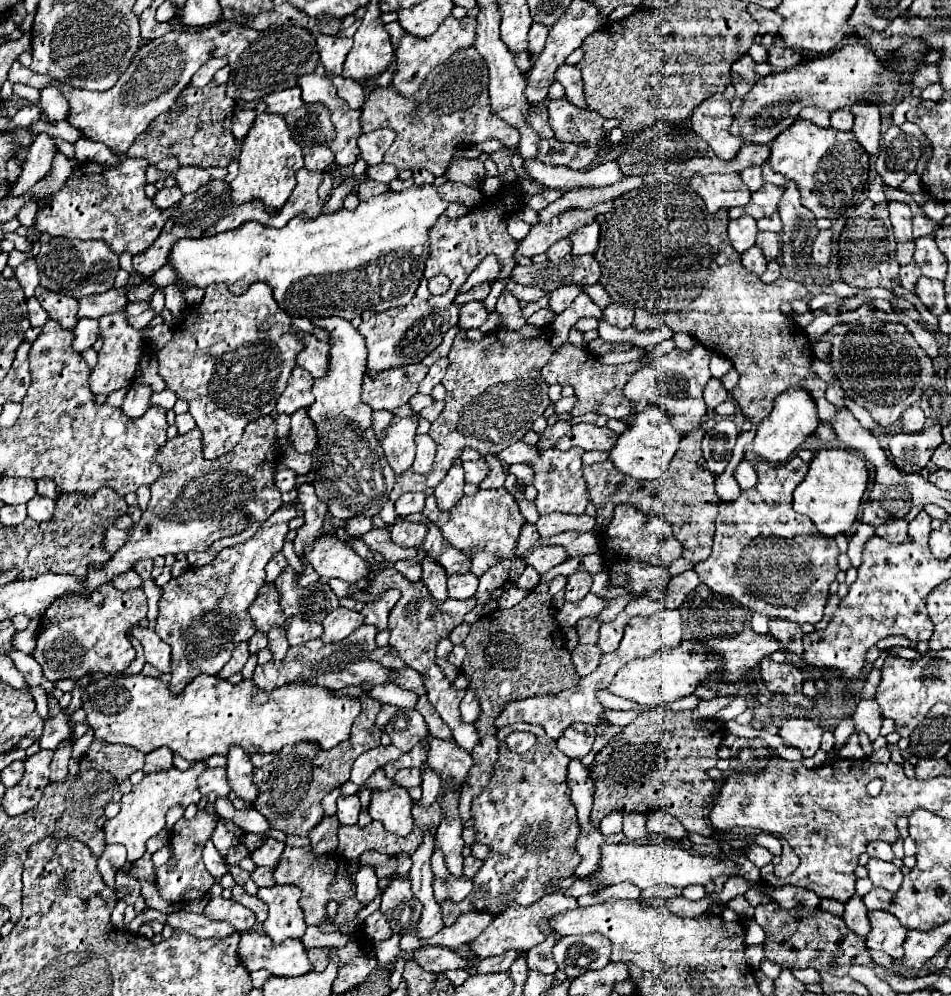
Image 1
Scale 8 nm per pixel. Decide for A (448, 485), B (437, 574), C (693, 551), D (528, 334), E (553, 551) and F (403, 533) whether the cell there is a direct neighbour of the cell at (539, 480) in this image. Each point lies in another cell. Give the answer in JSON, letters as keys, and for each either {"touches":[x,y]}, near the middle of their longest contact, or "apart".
{"A":"apart","B":"apart","C":{"touches":[586,483]},"D":{"touches":[508,446]},"E":"apart","F":"apart"}

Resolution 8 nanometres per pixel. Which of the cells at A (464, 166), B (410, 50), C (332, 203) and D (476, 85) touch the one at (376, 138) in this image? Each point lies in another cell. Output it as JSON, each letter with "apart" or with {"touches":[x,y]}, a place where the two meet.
{"A":"apart","B":"apart","C":"apart","D":{"touches":[392,141]}}

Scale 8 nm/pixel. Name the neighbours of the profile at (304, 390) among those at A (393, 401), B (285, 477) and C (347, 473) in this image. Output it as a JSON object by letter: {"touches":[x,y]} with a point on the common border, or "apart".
{"A":"apart","B":"apart","C":{"touches":[311,393]}}

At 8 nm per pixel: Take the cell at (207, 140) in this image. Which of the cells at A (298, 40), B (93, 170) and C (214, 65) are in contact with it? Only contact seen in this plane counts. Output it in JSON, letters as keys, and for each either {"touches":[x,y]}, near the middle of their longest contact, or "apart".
{"A":{"touches":[154,119]},"B":{"touches":[140,157]},"C":{"touches":[201,86]}}

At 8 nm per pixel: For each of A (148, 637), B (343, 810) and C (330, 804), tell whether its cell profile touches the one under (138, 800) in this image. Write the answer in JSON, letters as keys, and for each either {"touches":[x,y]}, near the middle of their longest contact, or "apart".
{"A":"apart","B":"apart","C":"apart"}

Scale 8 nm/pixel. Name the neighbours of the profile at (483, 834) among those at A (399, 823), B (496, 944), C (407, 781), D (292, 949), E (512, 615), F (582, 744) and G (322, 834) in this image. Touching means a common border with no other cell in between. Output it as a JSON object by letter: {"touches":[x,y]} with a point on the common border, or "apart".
{"A":"apart","B":{"touches":[521,904]},"C":"apart","D":"apart","E":{"touches":[491,774]},"F":{"touches":[561,750]},"G":"apart"}

